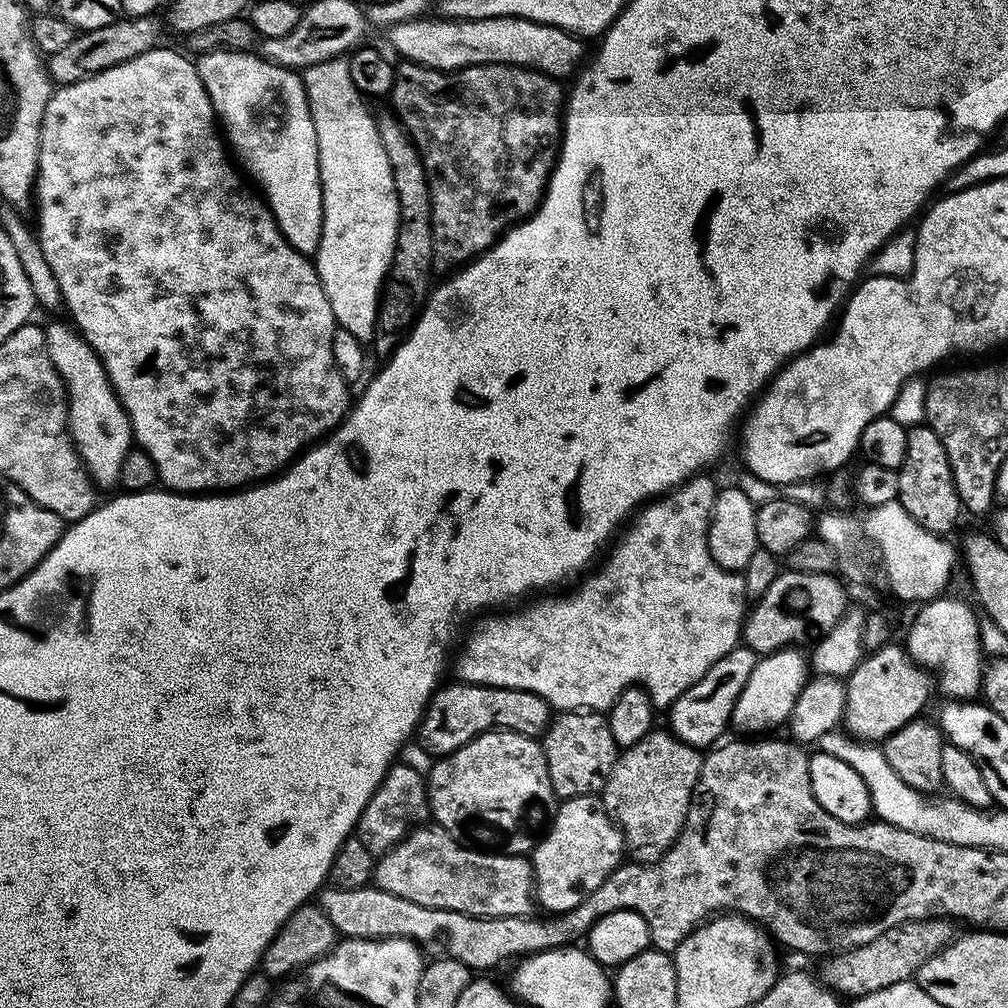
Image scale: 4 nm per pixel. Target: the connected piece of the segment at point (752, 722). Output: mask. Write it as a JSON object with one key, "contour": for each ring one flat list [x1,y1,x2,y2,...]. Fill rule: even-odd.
{"contour":[[789,646,781,648,780,651,772,653,756,661,756,674,754,677,754,689,756,696,749,695,748,700,748,720,744,717,743,703,738,703,732,711,731,727,737,728,737,733,748,734,753,728,753,733,764,734,767,728,776,728,780,723,787,721,792,715,794,706,798,702,801,690,810,679,810,660,807,655,795,652,795,647]]}

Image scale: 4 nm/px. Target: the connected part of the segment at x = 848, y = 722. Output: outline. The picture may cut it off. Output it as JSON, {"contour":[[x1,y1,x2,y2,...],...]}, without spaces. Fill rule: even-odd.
{"contour":[[895,642,883,644,877,652,869,652,861,660,859,666,846,678,844,693,846,706,844,707,843,727,847,735,859,741,883,742,894,730,906,726,911,720,917,719,920,712,928,704,928,695,934,692,934,676,927,668,920,667,908,654,907,647,900,648]]}

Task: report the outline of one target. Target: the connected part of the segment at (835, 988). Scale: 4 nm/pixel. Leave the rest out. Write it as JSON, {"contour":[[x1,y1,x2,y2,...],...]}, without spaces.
{"contour":[[931,916,921,920,907,920,898,926,890,926,874,942,850,948,847,952,829,954,819,961,818,979,821,984,844,998,855,998,886,990,894,982,912,980,916,972,934,954,938,954,958,935,957,925,946,916]]}

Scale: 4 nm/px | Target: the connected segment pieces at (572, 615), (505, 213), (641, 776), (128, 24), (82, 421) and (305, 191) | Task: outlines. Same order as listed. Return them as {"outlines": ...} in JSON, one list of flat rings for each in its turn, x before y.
{"outlines":[[[697,474,690,477,680,487,673,488,671,492,643,505,631,517,627,527,615,537,610,551,603,557,603,560,605,559,604,565,597,572,589,571,579,581,579,584,581,583,580,588,574,589,569,596,548,594,543,598,533,599,536,600,533,604,528,604,525,608,510,613,509,616,492,616,496,614,488,614,480,618,485,618,485,620,477,619,475,621,477,624,473,626,472,633,465,638,460,653,457,656,455,653,454,664,456,660,456,672,460,675,457,677,466,684,485,684,486,686,533,692,541,696,547,702,549,708,560,712,591,710,603,713,612,707,612,703,616,701,618,694,622,694,622,690,633,686,639,686,647,690,648,695,652,698,653,708,657,710,671,708,672,703,683,692,690,690,690,686,694,686,694,682,698,682,703,678,706,670,710,670,710,666,714,666,714,662,718,662,726,654,730,654,730,650,737,647,742,640,742,625,746,619,746,604,744,608,746,593,744,591,743,575,738,572,726,572,722,566,718,566,718,562,714,562,714,558,710,554,710,546,708,545,708,523,714,510,717,491,718,484,715,484,708,477,708,474]],[[411,62,401,63,399,67,396,68,396,81,392,87,390,93,390,104,391,111,396,113,396,116,402,122,402,126,410,134,412,139,412,145,420,151,420,157,424,163,425,173,430,181,428,189,432,195,432,237,434,238,434,260,437,265,440,264,456,264,452,266,463,266,468,263,469,260,475,260,476,257,487,252,509,228,520,223,521,220,532,215,537,208,540,207,540,201,544,198,544,189,548,186,548,180,552,177,552,170,556,166,556,157,560,150,560,138,562,135,562,113,566,107,566,92,565,89,560,89,561,81,559,79,553,78,545,73,537,72,535,68,522,68,518,64,479,64,473,68,462,68,458,72,439,72,437,68,427,68,421,64,413,64]],[[654,730,650,734,646,734,646,738,642,738,642,742,634,742,634,746,623,749,617,755,614,766,610,770,610,774,606,778,604,783,604,791,602,793,602,799,604,802,604,811,608,813,612,818,613,824,619,828,620,833,624,835,624,847,627,855,631,857,633,861,642,864,653,864,654,861,660,860,670,850,670,846,680,837,680,831,684,828,684,823,688,817,688,809,692,807,692,802,696,796,696,783,700,781,700,766,702,763,702,756,697,749,692,745,687,744,684,740,679,740,671,730]],[[159,15,133,20,121,18,110,22,110,26,80,32,70,42,70,46,65,46,62,50,58,50,58,54,47,57,48,74,57,85,63,86,82,82,102,70,110,70,110,66,122,66,122,62,130,62,130,58,138,58,138,54,146,54,161,43,160,24,162,28]],[[52,318,49,324,43,325,44,349,54,362,54,370,64,380,64,391,66,393,66,403,68,406,68,432,72,435,72,441,76,444,76,452,80,455,80,460,87,470,88,476,96,485,97,489,116,488,120,482,120,471,122,470,122,458,134,447,134,437,132,435,132,423,126,414,126,410,120,405,120,399,116,396,112,383,108,380,108,375,104,369,104,363,98,358,98,354,92,347,84,341,83,336,71,323]],[[215,47,212,51,195,57,194,63,231,151,234,156,236,151,237,158,244,163,243,171,248,171,256,179,255,187,261,188,259,191,272,211,280,233,284,235,286,242,290,242,290,246,294,246,294,250,311,257,320,245,324,211,318,166,318,138,310,114,308,96,304,93,303,79,293,69,273,64,252,50,234,52,230,48]]]}

